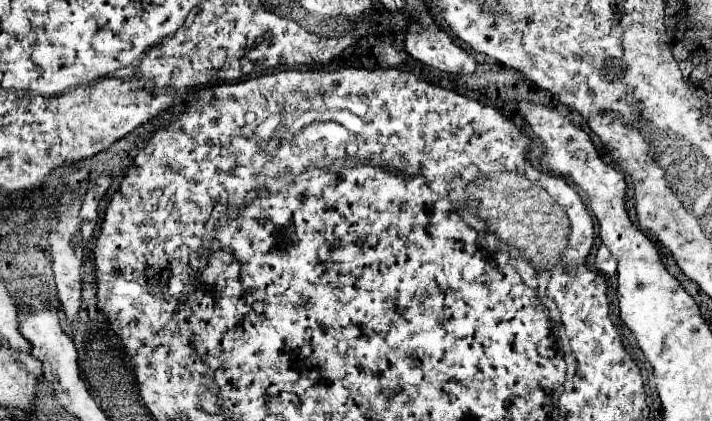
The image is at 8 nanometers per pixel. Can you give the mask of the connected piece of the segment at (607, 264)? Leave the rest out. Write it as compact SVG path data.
M602 244L596 255L593 269L604 274L612 276L617 270L617 259L611 254L610 250Z

